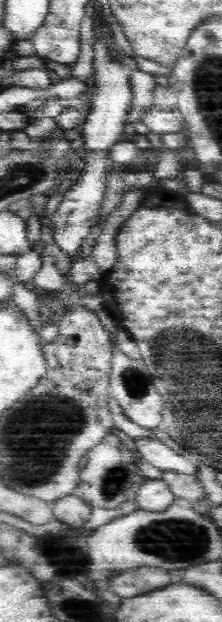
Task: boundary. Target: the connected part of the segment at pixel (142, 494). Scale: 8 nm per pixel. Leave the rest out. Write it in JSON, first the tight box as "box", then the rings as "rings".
{"box":[135,478,176,512],"rings":[[[144,478],[144,482],[138,486],[137,494],[135,504],[138,508],[152,512],[168,510],[176,498],[168,483],[162,478]]]}

